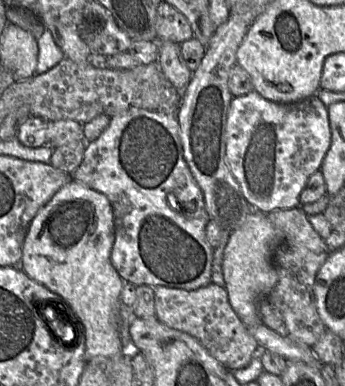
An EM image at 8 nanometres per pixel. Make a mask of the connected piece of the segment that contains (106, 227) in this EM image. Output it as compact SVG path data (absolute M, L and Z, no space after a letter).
M72 177L38 211L31 221L23 243L20 268L34 281L58 294L73 309L85 329L86 356L115 356L129 353L120 337L121 290L124 281L111 262L115 241L113 208L109 199L94 189L75 181Z

